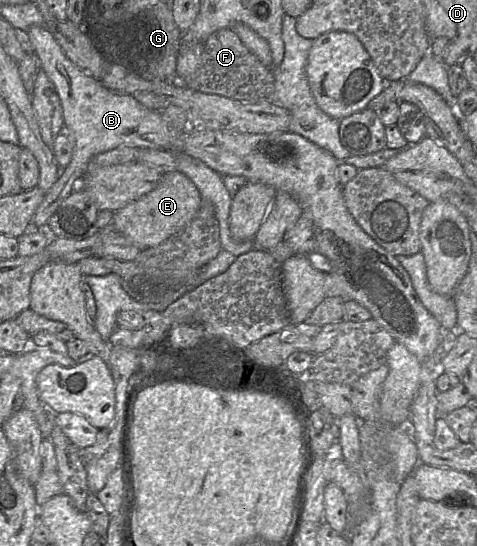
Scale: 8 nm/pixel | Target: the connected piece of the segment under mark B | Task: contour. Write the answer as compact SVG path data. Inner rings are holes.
M31 26L28 35L34 46L40 68L53 83L61 101L64 126L74 137L74 149L69 164L60 170L58 180L46 192L38 206L31 227L46 228L50 217L75 189L79 187L83 175L87 172L90 160L103 152L118 147L149 148L181 152L201 160L220 176L242 176L249 182L258 182L286 192L293 196L302 207L305 216L310 217L315 236L315 248L312 253L325 256L330 264L329 272L315 269L307 255L295 254L281 264L282 285L289 312L289 324L303 323L312 311L327 298L341 298L355 301L369 310L374 321L384 328L395 342L403 344L419 360L426 361L436 352L442 340L442 327L436 318L424 307L417 296L406 270L391 255L376 243L358 225L347 209L342 186L337 182L336 168L339 162L334 156L308 139L292 132L270 134L244 134L235 131L175 131L163 120L161 112L149 109L132 95L118 93L106 88L100 81L78 68L63 52L62 48L44 26Z

